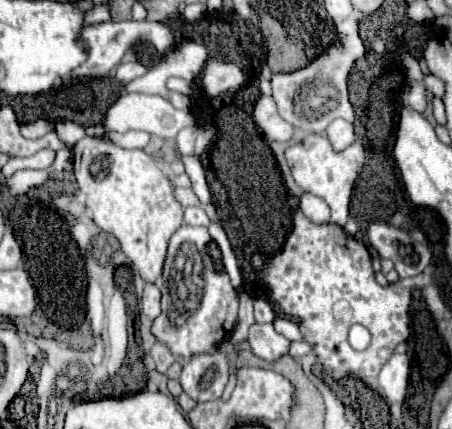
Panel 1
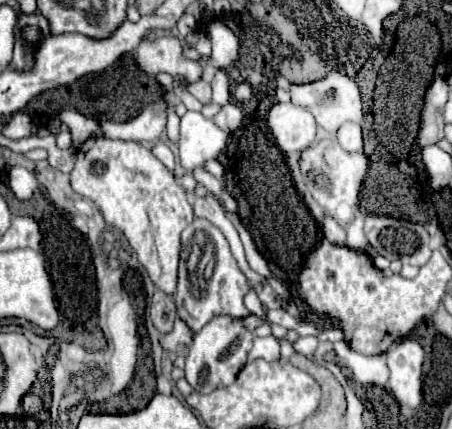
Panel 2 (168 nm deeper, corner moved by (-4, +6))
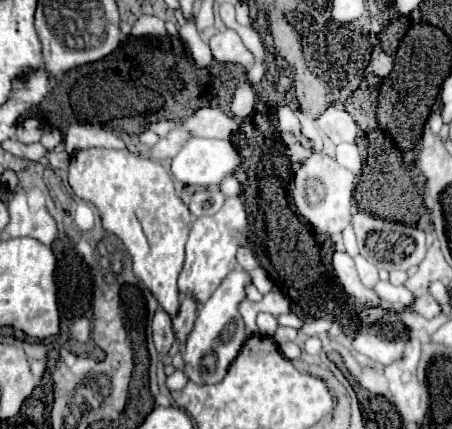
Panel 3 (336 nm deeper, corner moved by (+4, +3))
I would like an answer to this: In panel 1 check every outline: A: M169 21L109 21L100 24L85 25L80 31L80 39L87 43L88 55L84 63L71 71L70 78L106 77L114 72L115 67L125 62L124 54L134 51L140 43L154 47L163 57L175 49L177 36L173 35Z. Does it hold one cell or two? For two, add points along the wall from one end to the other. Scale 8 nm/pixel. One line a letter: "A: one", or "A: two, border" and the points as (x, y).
A: one

